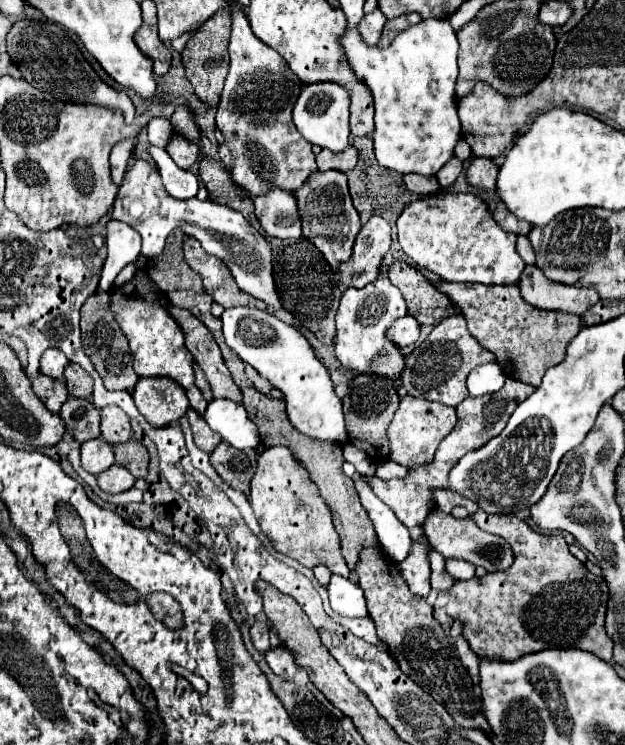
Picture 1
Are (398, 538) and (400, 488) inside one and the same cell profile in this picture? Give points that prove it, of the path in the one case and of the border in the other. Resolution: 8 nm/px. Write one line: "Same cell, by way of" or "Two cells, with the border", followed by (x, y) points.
Two cells, with the border (371, 478), (373, 492), (392, 509), (396, 517), (401, 521), (401, 524), (406, 525), (413, 532)

